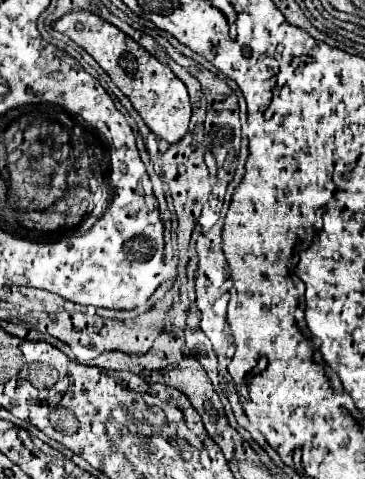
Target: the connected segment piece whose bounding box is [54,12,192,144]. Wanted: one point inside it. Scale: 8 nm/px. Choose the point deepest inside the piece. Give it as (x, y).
(161, 99)

